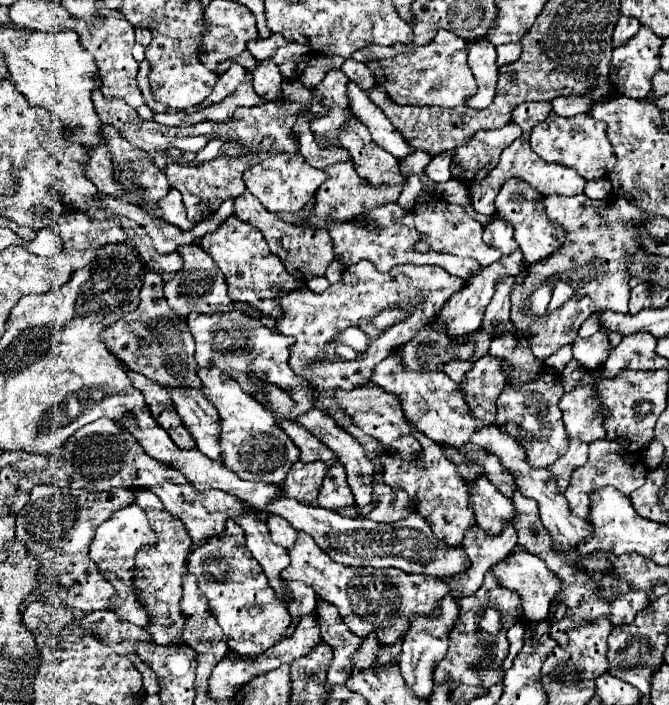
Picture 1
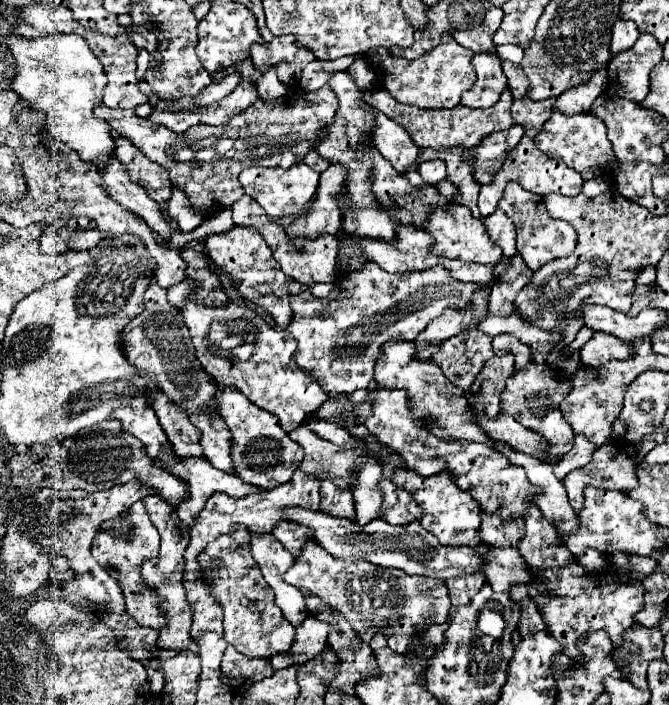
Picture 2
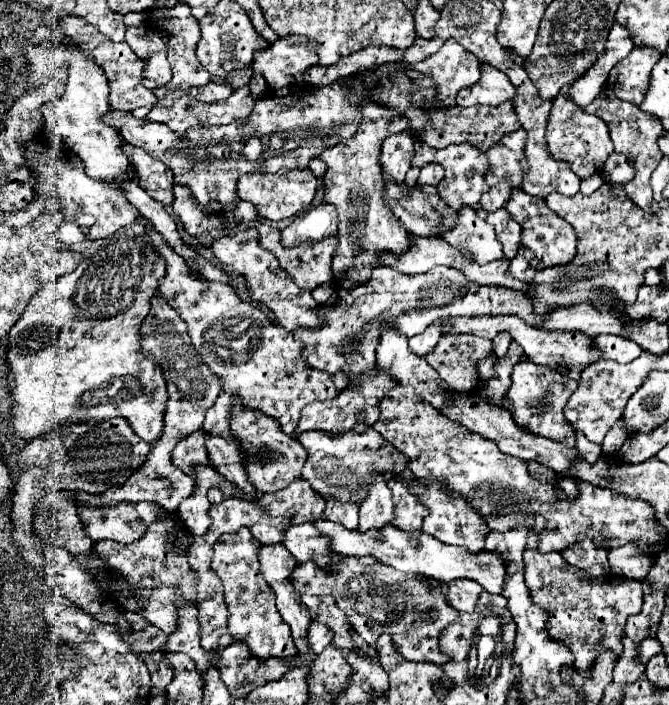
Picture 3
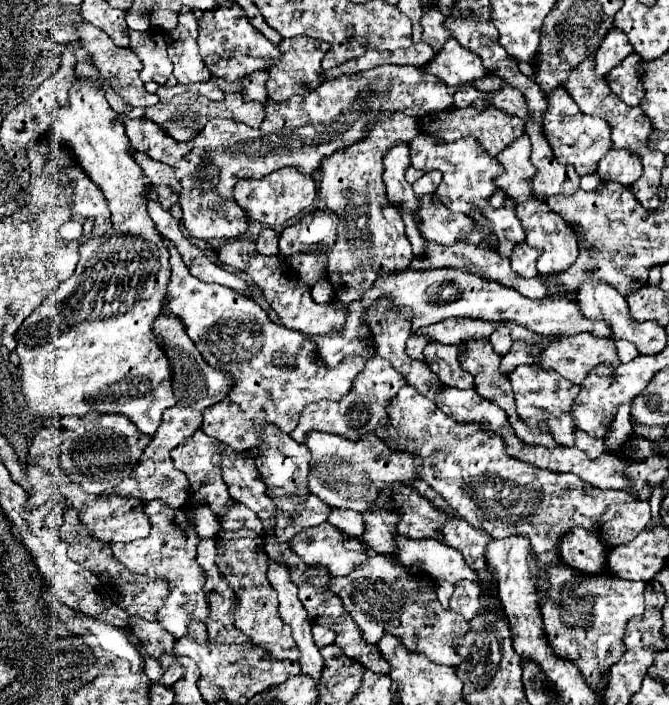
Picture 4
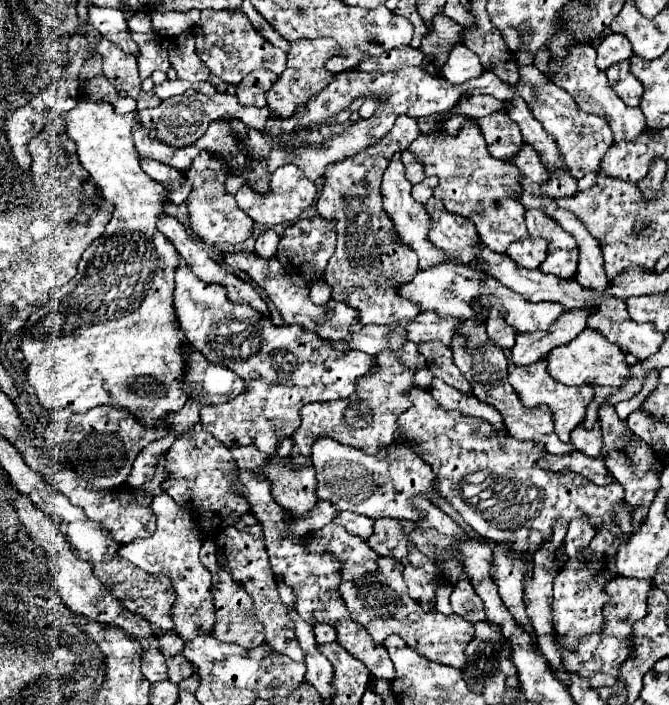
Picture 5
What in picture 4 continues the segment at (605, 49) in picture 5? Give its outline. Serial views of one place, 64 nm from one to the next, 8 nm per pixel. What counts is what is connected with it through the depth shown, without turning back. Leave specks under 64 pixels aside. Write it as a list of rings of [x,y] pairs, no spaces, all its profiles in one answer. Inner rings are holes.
[[[612,28],[596,52],[596,58],[594,58],[596,74],[606,76],[614,66],[618,66],[632,52],[634,48],[632,44],[628,44],[628,38],[618,28]]]

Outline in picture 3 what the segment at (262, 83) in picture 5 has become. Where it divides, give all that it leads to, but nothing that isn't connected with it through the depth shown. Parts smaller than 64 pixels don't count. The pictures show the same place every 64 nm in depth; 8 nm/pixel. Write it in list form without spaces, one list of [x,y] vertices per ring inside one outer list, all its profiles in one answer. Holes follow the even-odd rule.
[[[256,72],[252,74],[252,80],[250,80],[250,92],[254,98],[260,98],[266,94],[266,80]]]

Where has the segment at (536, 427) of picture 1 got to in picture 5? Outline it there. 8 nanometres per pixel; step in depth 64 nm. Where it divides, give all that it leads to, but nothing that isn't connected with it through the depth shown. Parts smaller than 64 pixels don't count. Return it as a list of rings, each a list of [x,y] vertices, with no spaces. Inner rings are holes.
[[[544,358],[538,360],[536,364],[530,364],[530,366],[514,366],[514,364],[510,364],[510,368],[508,368],[508,380],[510,380],[512,388],[516,390],[516,394],[520,396],[520,402],[526,408],[536,408],[536,406],[550,408],[552,418],[554,418],[556,434],[560,436],[560,440],[570,442],[572,428],[576,428],[584,420],[584,408],[588,406],[588,402],[594,396],[592,388],[588,384],[584,384],[584,386],[566,386],[566,384],[560,384],[558,380],[554,380],[548,374]]]

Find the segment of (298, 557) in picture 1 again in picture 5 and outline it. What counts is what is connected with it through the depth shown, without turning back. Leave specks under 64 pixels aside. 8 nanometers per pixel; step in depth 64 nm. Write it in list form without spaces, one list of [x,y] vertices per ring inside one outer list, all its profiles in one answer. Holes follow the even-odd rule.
[[[380,558],[380,572],[376,572],[376,576],[360,576],[358,582],[340,582],[338,592],[342,594],[352,618],[368,630],[376,644],[384,642],[384,638],[390,634],[398,634],[410,648],[418,650],[420,656],[452,668],[464,668],[464,650],[474,636],[472,622],[466,622],[456,614],[444,616],[436,610],[434,604],[432,612],[424,612],[424,608],[420,608],[420,602],[408,596],[402,570],[404,568],[400,568],[398,560]]]

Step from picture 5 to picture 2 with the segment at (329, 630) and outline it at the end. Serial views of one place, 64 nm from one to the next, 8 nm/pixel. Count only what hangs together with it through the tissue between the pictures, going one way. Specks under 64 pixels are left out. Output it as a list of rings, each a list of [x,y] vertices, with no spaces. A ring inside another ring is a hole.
[[[312,614],[306,616],[304,624],[296,628],[296,638],[292,644],[296,656],[292,656],[292,660],[304,662],[314,658],[320,650],[326,648],[326,636],[328,636],[328,624],[316,620]]]

